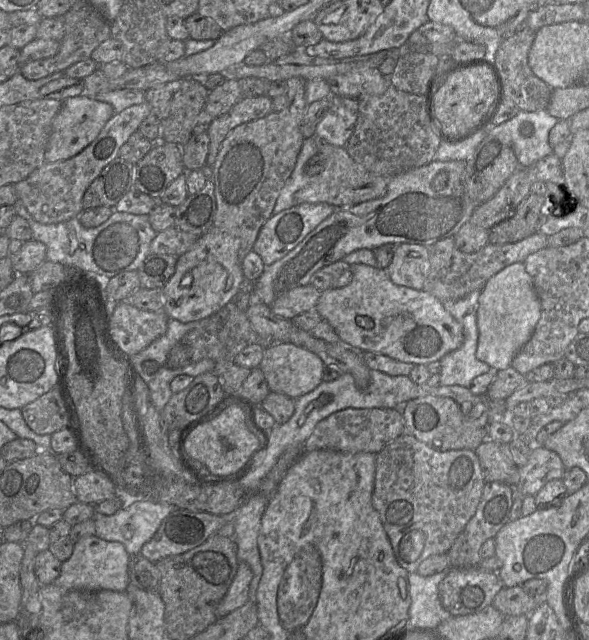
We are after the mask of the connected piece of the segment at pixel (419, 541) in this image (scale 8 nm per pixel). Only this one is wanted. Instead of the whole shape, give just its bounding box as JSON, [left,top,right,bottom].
[372,432,484,573]

